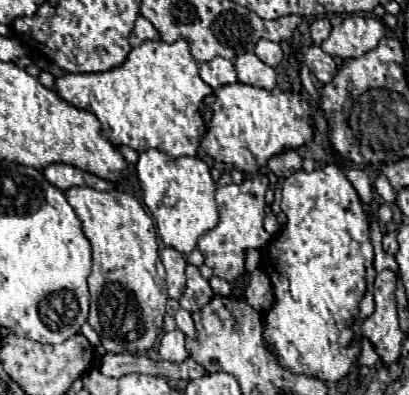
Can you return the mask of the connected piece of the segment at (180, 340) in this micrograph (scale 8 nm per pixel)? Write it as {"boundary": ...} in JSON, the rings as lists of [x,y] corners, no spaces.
{"boundary":[[[175,328],[173,332],[165,332],[159,342],[159,354],[163,360],[183,362],[189,356],[185,350],[185,334],[179,328]]]}

